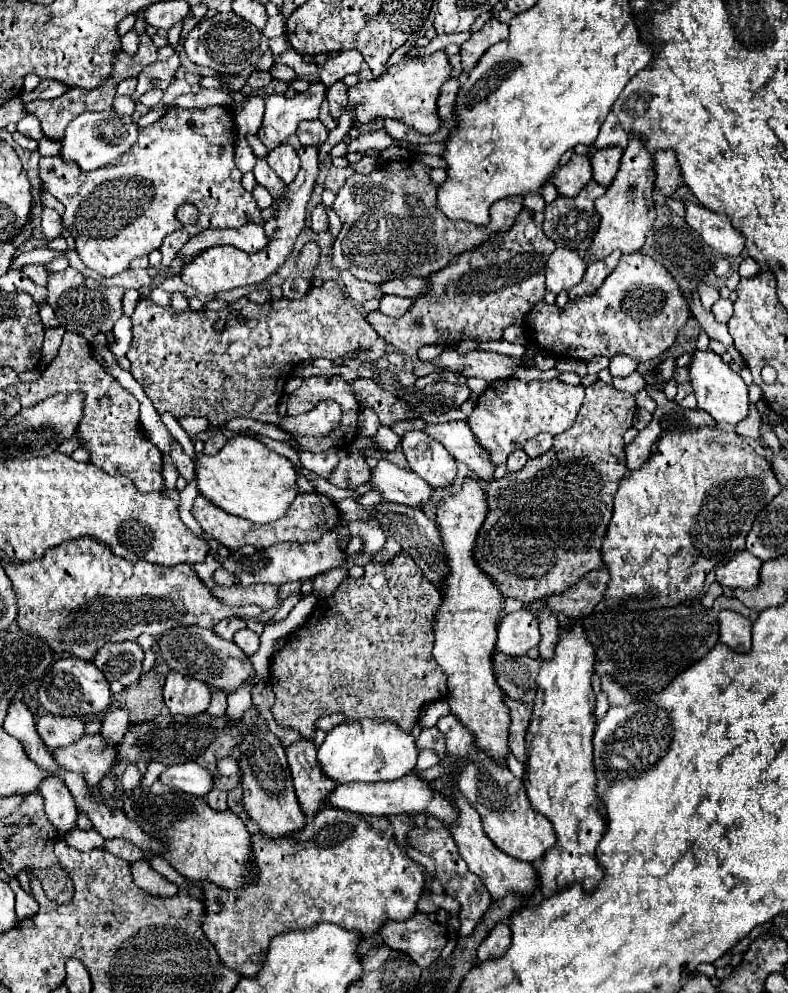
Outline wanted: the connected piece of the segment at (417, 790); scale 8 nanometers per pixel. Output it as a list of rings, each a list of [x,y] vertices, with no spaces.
[[[408,773],[402,779],[396,781],[378,781],[378,783],[342,783],[336,785],[334,791],[328,795],[328,799],[324,801],[326,807],[332,809],[342,809],[342,811],[350,811],[350,813],[358,813],[358,815],[400,815],[400,813],[424,813],[434,815],[436,819],[440,819],[444,825],[450,825],[452,819],[456,819],[456,807],[452,801],[444,799],[444,795],[440,791],[432,791],[428,787],[426,781],[422,781],[418,775]]]

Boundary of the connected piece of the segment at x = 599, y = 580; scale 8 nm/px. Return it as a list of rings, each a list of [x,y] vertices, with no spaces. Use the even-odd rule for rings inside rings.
[[[594,569],[594,571],[586,573],[576,585],[572,585],[572,589],[566,589],[564,593],[554,595],[554,597],[532,601],[532,605],[528,605],[528,611],[538,615],[542,603],[548,603],[552,613],[560,611],[566,617],[578,619],[580,615],[592,613],[592,609],[604,599],[606,587],[608,587],[608,571]]]

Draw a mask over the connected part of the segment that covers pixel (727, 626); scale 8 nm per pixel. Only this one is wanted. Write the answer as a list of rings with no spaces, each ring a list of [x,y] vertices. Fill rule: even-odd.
[[[734,611],[718,613],[720,623],[720,643],[728,645],[736,653],[750,651],[750,637],[752,637],[752,621]]]

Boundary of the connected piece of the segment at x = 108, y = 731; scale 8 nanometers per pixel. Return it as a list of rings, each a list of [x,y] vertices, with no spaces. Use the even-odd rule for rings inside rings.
[[[126,709],[108,711],[106,717],[104,717],[104,723],[102,723],[102,737],[106,741],[120,743],[124,733],[128,731],[128,725],[130,725],[130,717],[128,717]]]

